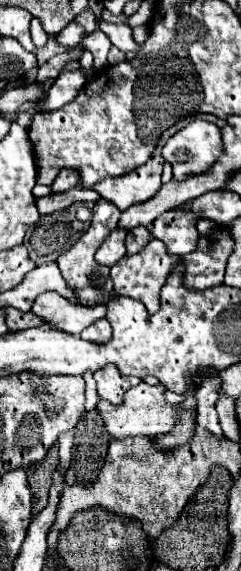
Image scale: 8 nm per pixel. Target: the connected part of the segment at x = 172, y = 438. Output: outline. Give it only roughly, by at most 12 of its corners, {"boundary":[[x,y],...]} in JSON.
{"boundary":[[177,410],[173,432],[153,440],[159,450],[187,444],[195,434],[195,410]]}

